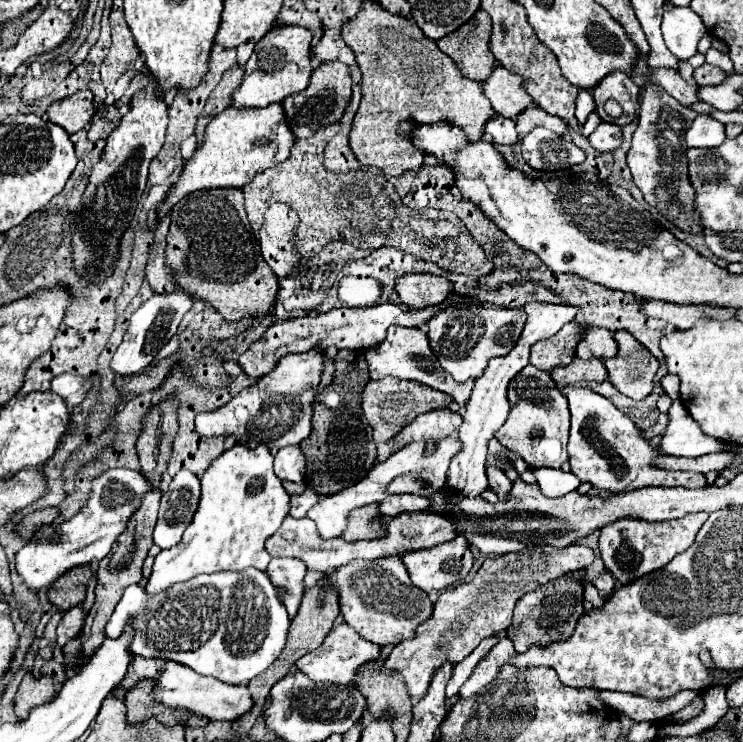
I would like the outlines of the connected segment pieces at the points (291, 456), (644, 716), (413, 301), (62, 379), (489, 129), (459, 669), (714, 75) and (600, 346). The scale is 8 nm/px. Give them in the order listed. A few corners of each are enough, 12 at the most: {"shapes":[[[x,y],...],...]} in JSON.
{"shapes":[[[286,446],[274,456],[280,480],[304,482],[300,446]],[[598,690],[610,710],[642,720],[662,720],[704,690],[684,690],[668,700]],[[408,274],[394,290],[408,308],[444,302],[452,284],[434,274]],[[74,374],[54,376],[50,390],[68,408],[78,406],[92,382]],[[492,116],[486,134],[498,144],[514,144],[518,132],[514,120]],[[498,636],[482,640],[460,664],[454,664],[446,698],[458,694]],[[702,64],[694,70],[698,86],[714,86],[726,78],[718,66]],[[584,326],[576,348],[580,358],[616,354],[616,342],[606,328]]]}

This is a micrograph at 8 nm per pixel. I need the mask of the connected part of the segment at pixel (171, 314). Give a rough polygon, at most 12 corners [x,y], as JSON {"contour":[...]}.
{"contour":[[182,288],[152,294],[130,318],[110,368],[150,366],[192,306]]}

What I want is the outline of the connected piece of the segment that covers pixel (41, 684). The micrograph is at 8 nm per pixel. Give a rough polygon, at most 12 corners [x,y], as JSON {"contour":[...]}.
{"contour":[[26,672],[14,698],[14,712],[26,718],[30,708],[54,696],[48,674]]}

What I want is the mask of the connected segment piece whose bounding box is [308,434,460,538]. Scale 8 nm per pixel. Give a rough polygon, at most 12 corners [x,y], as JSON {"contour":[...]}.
{"contour":[[456,434],[434,454],[410,444],[364,480],[308,510],[322,538],[344,532],[346,514],[390,494],[442,488]]}

